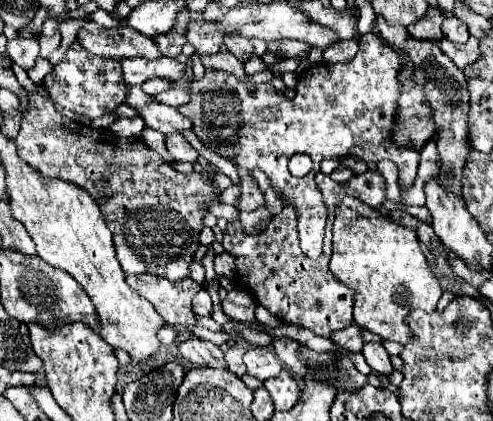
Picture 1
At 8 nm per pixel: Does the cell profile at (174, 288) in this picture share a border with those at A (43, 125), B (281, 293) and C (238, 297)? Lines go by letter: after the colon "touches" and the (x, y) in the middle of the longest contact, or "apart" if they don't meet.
A: touches (158, 276)
B: apart
C: apart

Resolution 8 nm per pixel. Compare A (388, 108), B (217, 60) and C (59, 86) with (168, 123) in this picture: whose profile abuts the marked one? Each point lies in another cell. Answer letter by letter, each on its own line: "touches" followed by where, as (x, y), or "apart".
A: touches (188, 118)
B: apart
C: touches (126, 93)

